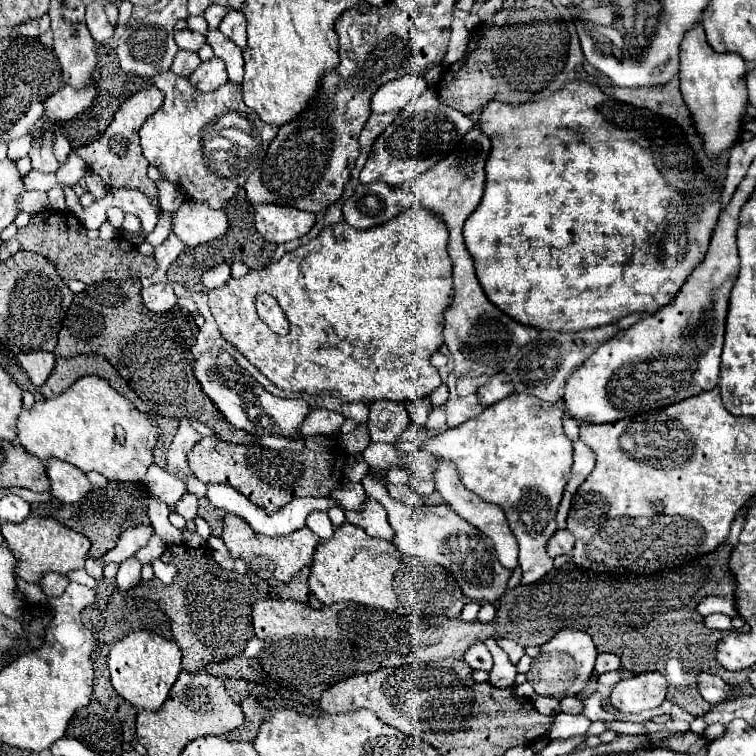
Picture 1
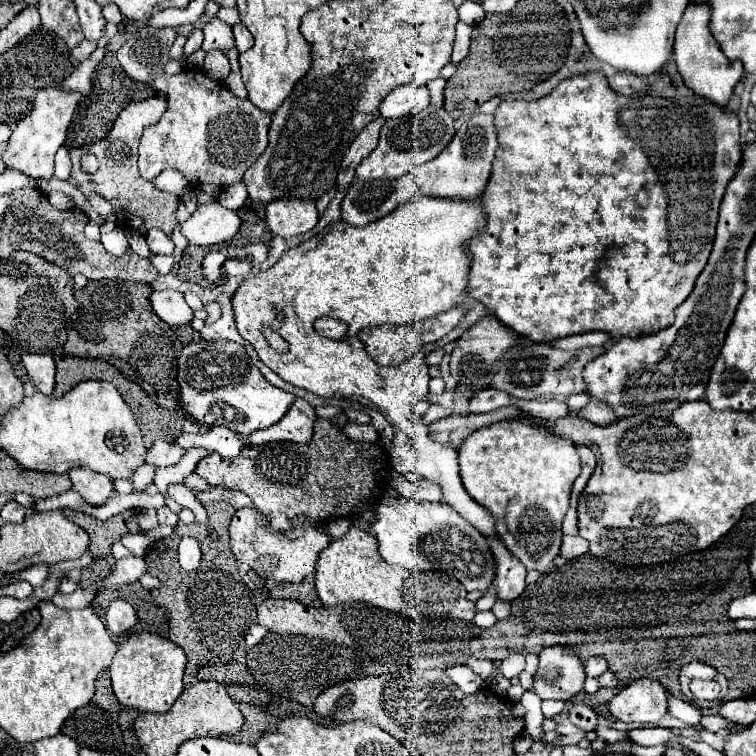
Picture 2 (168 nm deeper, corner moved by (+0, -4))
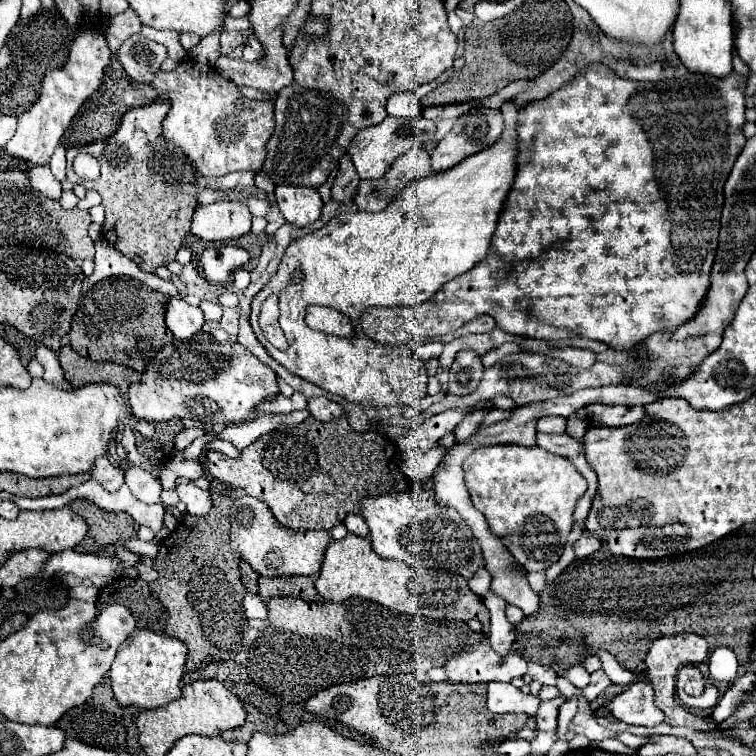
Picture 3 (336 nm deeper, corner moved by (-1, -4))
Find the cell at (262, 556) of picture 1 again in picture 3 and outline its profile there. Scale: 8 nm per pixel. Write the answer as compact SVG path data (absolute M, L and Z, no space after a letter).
M240 496L234 500L232 510L230 510L230 522L232 522L232 532L230 532L230 546L232 550L246 560L258 574L262 576L272 576L266 574L268 570L278 570L282 576L292 576L292 574L316 574L322 568L324 552L328 544L332 542L332 536L328 530L288 530L284 528L274 514L270 512L268 504L254 496Z

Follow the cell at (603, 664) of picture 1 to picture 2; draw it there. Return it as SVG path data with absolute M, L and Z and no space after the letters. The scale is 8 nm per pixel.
M593 656L585 662L585 668L587 668L587 676L593 676L593 678L599 678L603 672L609 670L607 666L607 660L601 658L601 656Z

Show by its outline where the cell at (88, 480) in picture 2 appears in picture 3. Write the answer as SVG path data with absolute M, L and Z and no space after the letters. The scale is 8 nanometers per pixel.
M100 456L92 470L92 478L100 482L108 492L116 492L124 484L124 468L120 460L114 464L108 456Z

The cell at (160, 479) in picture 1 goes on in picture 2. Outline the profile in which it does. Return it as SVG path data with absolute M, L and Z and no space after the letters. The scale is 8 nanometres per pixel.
M171 484L169 490L167 490L167 496L173 498L177 504L181 504L183 508L191 508L197 522L207 522L207 514L205 514L205 508L197 502L193 490L189 490L185 484Z

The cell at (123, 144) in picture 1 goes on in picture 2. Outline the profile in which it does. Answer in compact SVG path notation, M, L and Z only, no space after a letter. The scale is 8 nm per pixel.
M153 96L153 98L147 98L143 102L127 104L119 112L119 116L113 122L113 128L109 130L109 134L103 140L91 144L91 148L71 148L69 150L71 162L73 162L71 176L79 184L87 182L87 172L81 170L81 156L83 154L93 154L99 160L99 172L89 174L89 180L95 182L97 192L113 206L113 210L117 212L117 218L119 218L117 222L123 228L137 230L139 234L145 234L151 228L159 228L167 236L171 236L173 226L177 224L173 212L177 210L179 198L175 194L157 190L153 186L153 182L145 180L137 170L137 146L139 146L141 132L143 132L145 126L155 124L161 118L163 112L165 112L165 98L163 96Z

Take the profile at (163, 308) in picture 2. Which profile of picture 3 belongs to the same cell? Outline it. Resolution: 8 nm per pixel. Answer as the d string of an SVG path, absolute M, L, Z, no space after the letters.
M170 298L166 308L166 320L168 328L176 336L176 340L190 340L194 334L198 334L204 326L204 314L200 308L186 304L180 298Z

